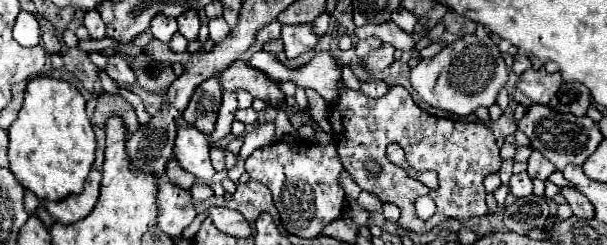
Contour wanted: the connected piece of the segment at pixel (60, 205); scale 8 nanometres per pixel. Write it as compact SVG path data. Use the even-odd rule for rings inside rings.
M91 169L91 173L85 179L83 191L77 195L69 195L61 201L41 201L47 213L59 221L59 223L77 223L79 219L87 217L93 205L97 203L99 197L99 181L101 173L97 169Z

